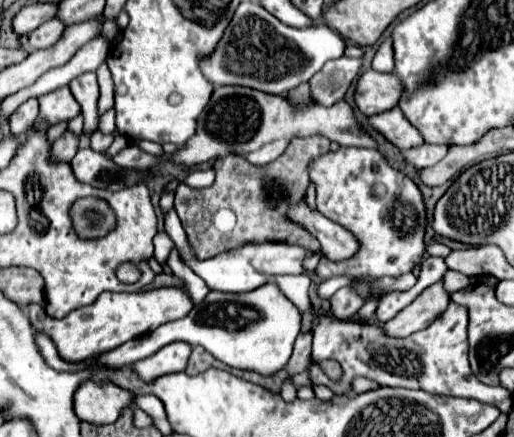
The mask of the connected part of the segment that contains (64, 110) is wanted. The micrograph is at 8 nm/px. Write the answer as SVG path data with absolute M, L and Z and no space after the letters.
M59 87L55 91L41 95L41 111L39 111L37 123L31 129L49 129L55 123L71 121L77 115L81 115L81 109L77 107L77 101L73 99L71 89Z

